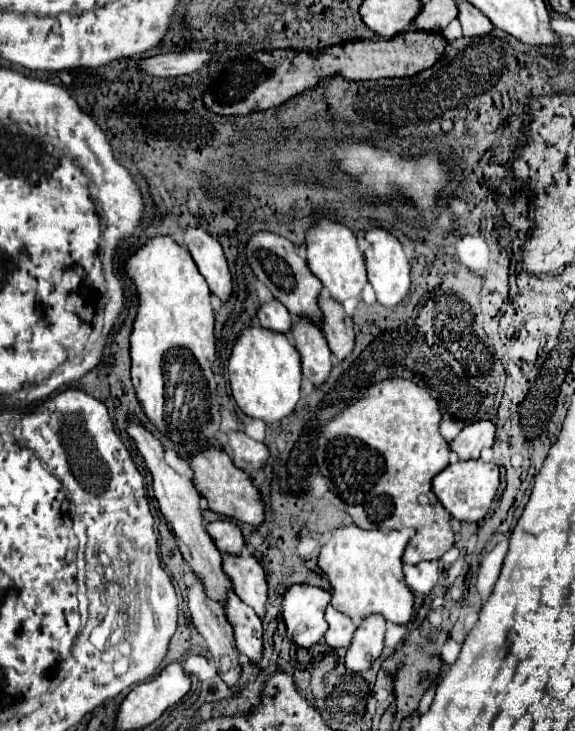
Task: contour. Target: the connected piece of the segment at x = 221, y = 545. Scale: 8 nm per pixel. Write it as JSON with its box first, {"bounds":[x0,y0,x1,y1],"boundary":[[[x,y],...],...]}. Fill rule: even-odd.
{"bounds":[207,519,243,553],"boundary":[[[217,519],[207,523],[207,533],[213,539],[213,543],[217,545],[219,551],[225,553],[239,553],[243,547],[243,535],[241,529],[229,521],[229,519]]]}

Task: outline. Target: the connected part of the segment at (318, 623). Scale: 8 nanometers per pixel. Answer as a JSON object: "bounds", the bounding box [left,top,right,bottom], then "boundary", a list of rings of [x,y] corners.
{"bounds":[283,585,331,647],"boundary":[[[291,585],[287,587],[285,595],[283,595],[283,623],[287,627],[287,637],[291,641],[295,641],[299,647],[311,647],[315,645],[323,633],[327,631],[327,623],[325,623],[325,607],[329,605],[331,595],[329,591],[323,591],[319,587],[311,587],[311,585]]]}

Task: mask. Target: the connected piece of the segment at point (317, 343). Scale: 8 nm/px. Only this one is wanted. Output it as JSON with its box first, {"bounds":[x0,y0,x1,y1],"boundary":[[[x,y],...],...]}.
{"bounds":[291,319,331,387],"boundary":[[[295,319],[291,337],[295,341],[295,349],[301,355],[305,379],[319,387],[323,381],[327,381],[331,371],[331,351],[327,347],[325,335],[319,327],[313,327],[313,323],[305,323],[305,319]]]}

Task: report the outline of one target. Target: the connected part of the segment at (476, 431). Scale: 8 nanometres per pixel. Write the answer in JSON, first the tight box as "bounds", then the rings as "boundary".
{"bounds":[449,421,495,461],"boundary":[[[477,421],[461,429],[461,433],[449,443],[451,451],[457,453],[461,461],[477,459],[481,449],[491,447],[495,437],[495,425],[491,421]]]}

